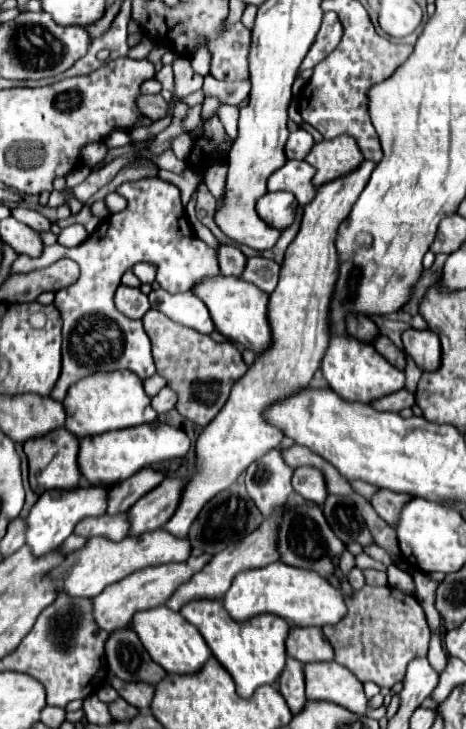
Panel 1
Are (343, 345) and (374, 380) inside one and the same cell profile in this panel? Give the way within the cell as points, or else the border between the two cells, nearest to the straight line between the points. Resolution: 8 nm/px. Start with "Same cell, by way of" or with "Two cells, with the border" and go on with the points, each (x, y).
Same cell, by way of (363, 369)

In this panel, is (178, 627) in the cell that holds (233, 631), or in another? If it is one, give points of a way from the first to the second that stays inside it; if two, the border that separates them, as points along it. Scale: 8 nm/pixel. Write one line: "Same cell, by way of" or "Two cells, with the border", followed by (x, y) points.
Two cells, with the border (179, 613), (200, 631), (202, 638), (204, 638), (208, 648), (212, 651), (213, 657)

